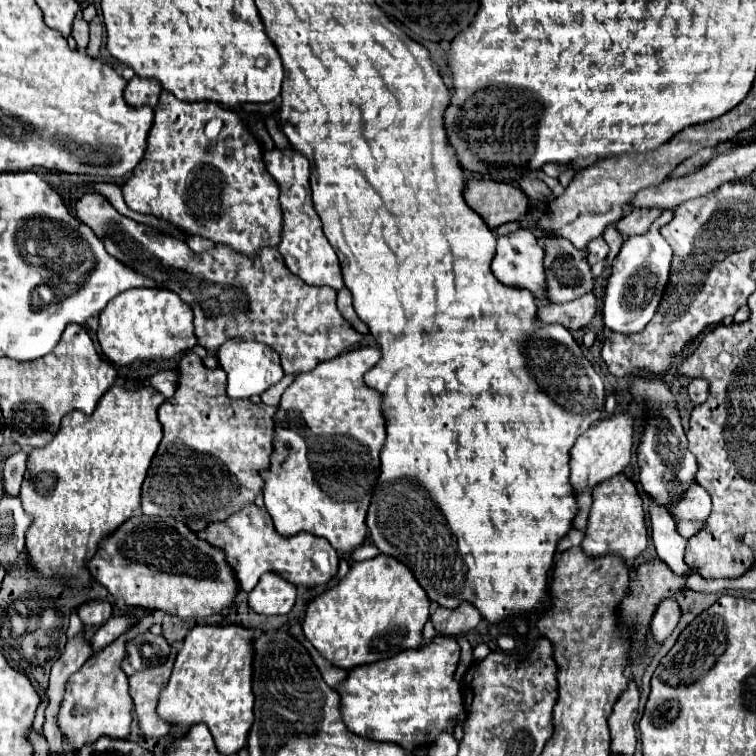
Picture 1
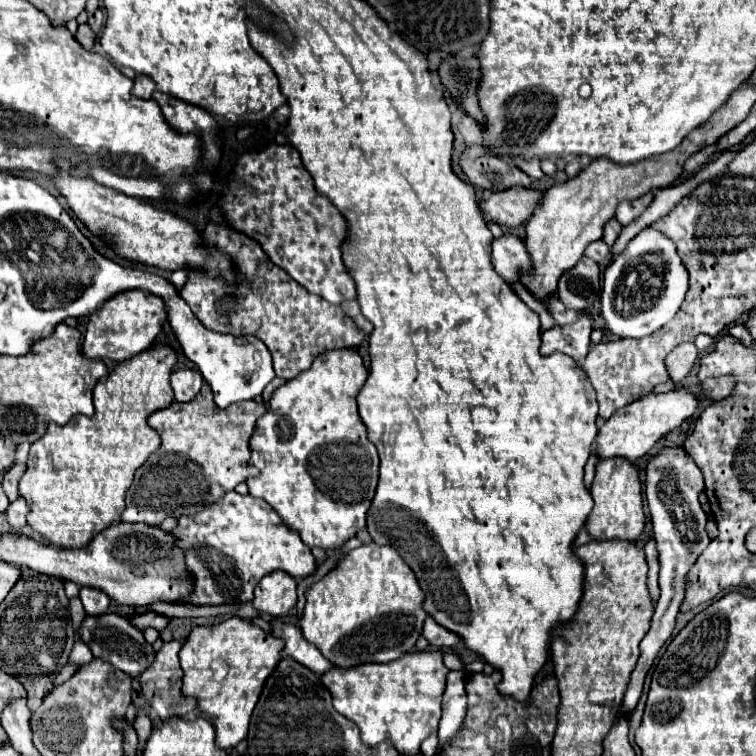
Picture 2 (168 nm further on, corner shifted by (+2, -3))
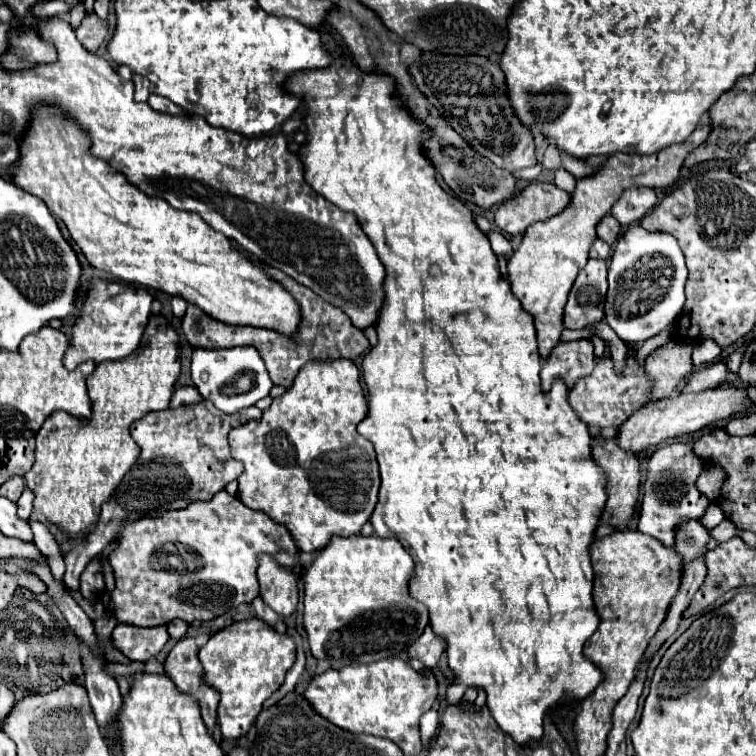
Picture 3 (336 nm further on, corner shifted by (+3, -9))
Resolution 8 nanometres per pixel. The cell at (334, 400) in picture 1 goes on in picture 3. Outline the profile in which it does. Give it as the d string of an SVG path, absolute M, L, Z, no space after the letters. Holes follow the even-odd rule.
M338 358L338 360L312 360L308 364L304 364L304 370L298 372L298 376L294 378L294 384L278 398L272 400L270 408L264 410L262 418L260 420L252 420L252 422L246 422L244 426L238 426L236 430L230 432L230 450L232 450L232 456L236 460L240 460L244 464L244 472L240 474L238 478L238 498L248 506L248 508L254 508L254 510L262 510L266 512L272 520L288 526L290 534L296 538L296 544L300 546L302 552L316 552L316 550L322 550L328 546L328 542L332 540L332 536L354 536L354 534L360 534L362 526L368 522L374 506L376 506L376 500L378 500L378 488L380 488L380 474L378 474L378 462L376 462L376 454L374 454L374 448L368 440L364 440L358 432L356 432L356 426L358 422L364 418L366 414L366 396L364 396L364 390L362 390L362 384L360 384L360 372L356 368L356 364L352 360L344 360L344 358Z

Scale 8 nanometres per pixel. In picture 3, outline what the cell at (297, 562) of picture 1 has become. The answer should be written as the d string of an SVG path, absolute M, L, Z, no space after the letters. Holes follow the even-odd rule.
M226 490L218 492L216 498L208 502L194 502L188 508L174 510L158 518L140 518L138 522L124 526L118 540L120 546L108 556L114 570L116 588L108 596L106 606L118 622L128 622L134 626L160 626L172 622L174 618L188 624L194 620L208 622L244 602L252 602L258 596L256 570L262 554L274 558L280 566L296 568L300 564L300 548L288 528L274 522L264 512L244 506L240 498L230 496Z

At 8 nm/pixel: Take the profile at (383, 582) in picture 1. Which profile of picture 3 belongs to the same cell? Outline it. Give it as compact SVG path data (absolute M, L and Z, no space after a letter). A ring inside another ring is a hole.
M376 536L332 538L304 574L304 630L310 640L312 656L326 662L330 668L370 664L390 656L408 660L410 644L420 638L428 624L426 606L408 594L412 574L414 560L396 540L382 540Z

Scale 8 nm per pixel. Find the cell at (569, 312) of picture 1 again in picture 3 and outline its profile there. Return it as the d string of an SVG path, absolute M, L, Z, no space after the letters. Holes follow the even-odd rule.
M572 340L560 342L542 362L542 390L550 390L554 378L562 378L568 388L576 384L576 378L582 378L594 366L594 346L590 340Z

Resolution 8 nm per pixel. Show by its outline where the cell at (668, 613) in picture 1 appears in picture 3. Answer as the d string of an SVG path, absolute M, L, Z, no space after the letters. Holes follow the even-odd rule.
M670 444L658 448L648 462L648 476L644 482L644 500L640 508L638 532L648 534L662 542L664 546L672 546L674 528L684 522L684 518L702 518L710 500L696 488L696 478L704 470L704 462L692 454L688 444Z

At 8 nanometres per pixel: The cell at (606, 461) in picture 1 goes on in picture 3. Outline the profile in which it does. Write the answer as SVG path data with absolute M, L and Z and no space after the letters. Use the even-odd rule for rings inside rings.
M720 386L720 388L712 388L712 390L704 390L698 394L686 394L686 392L678 392L674 396L656 400L656 402L648 402L646 406L642 406L636 414L632 414L620 428L616 434L616 444L628 452L640 454L646 452L652 446L658 446L660 442L668 440L668 438L676 438L676 436L684 436L684 434L694 434L702 428L706 428L708 424L728 418L732 414L746 414L748 410L752 410L754 402L748 398L746 390L736 390L732 386Z

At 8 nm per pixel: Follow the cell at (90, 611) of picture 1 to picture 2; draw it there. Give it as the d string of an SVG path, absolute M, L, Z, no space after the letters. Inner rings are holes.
M83 586L79 590L79 596L81 596L81 602L85 606L85 612L87 614L101 614L107 610L109 606L109 596L105 596L105 592L99 592L97 588L89 588L89 586Z

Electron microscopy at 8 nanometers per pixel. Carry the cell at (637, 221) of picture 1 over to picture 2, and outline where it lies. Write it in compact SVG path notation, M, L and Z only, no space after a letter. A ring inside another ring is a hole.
M647 192L647 194L641 196L639 200L633 200L633 202L621 202L621 204L617 206L615 218L617 218L623 226L627 226L629 222L633 222L637 216L643 214L643 210L651 204L651 200L653 200L653 194Z

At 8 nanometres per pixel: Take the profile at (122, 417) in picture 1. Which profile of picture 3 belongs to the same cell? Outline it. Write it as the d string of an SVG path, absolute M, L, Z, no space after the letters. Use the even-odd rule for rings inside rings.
M152 316L150 324L146 326L144 344L142 344L140 354L136 356L136 362L100 362L100 364L96 366L94 374L88 376L88 382L86 382L86 384L88 384L88 394L92 405L92 418L88 418L88 420L76 420L76 418L72 418L72 416L68 416L68 414L64 414L64 412L56 412L56 414L52 414L52 416L44 422L44 426L40 428L40 434L36 434L36 450L34 450L36 462L34 462L34 466L24 474L24 480L26 480L26 488L32 490L34 496L36 496L36 500L34 500L34 512L42 514L48 524L54 524L54 526L58 526L60 530L64 530L64 532L68 532L68 534L80 534L82 530L90 530L90 528L94 528L94 526L98 524L98 516L100 516L102 504L112 498L112 494L116 492L116 488L118 488L118 484L122 482L124 474L134 466L134 462L136 462L138 456L140 456L140 446L138 446L138 444L132 440L132 436L130 436L130 426L132 426L132 422L138 420L138 418L142 418L142 416L146 416L146 414L152 412L152 410L166 410L168 404L170 404L170 398L172 398L172 392L174 392L174 384L176 384L176 380L178 380L178 376L180 376L180 362L176 362L176 358L178 358L178 334L174 332L172 326L162 326L162 324L158 324L158 318Z

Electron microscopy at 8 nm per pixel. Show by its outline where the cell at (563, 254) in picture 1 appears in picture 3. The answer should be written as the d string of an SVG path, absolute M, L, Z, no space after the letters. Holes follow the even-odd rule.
M590 258L570 290L564 310L566 328L580 330L592 322L604 320L606 288L606 262Z

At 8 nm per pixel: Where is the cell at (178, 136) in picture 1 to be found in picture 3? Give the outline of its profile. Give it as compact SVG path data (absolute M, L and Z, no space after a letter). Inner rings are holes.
M152 94L152 96L148 98L148 104L150 104L154 110L164 112L164 114L180 114L180 108L178 108L176 104L172 104L168 98L162 98L162 96L156 96L156 94Z

